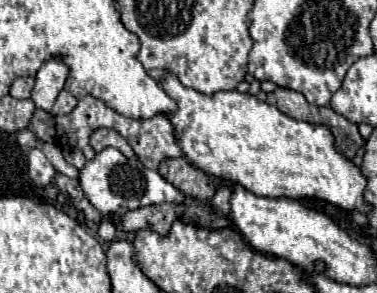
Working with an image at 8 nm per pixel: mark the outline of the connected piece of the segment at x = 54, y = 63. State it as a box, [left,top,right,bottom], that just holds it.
[31,58,69,112]

